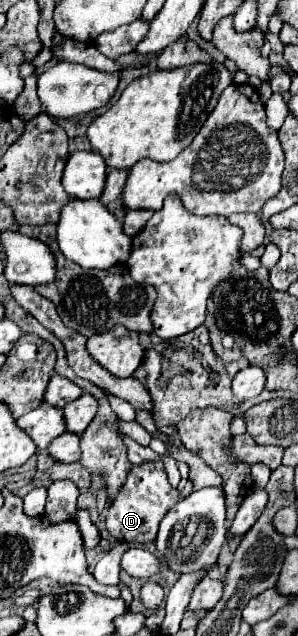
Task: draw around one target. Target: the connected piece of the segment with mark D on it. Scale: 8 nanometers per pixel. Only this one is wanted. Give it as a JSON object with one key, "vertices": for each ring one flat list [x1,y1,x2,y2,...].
{"vertices":[[152,460,152,462,132,466,126,476,126,484,120,488,120,492,116,494,116,498,108,508,106,528,120,542,140,544,140,546,150,544,156,540,160,520,178,500,180,500,180,494,176,488,170,486,162,460]]}

